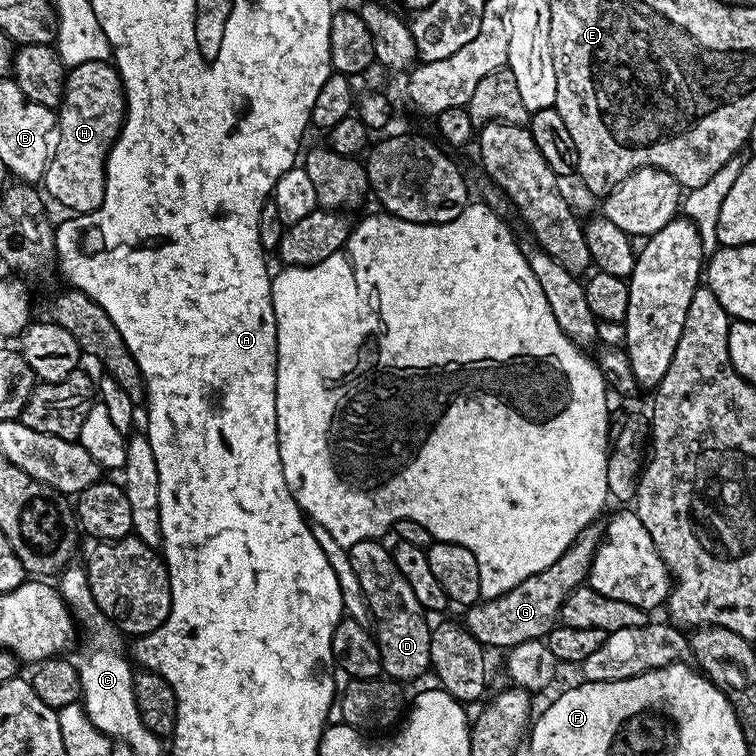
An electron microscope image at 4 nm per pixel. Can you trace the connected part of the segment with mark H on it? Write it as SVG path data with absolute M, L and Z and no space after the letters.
M108 60L82 62L68 68L64 77L64 98L58 109L58 135L54 140L52 156L48 159L48 168L44 171L42 188L49 197L53 196L58 203L72 214L93 212L102 206L104 201L104 167L110 150L124 125L124 87L116 72L115 63Z

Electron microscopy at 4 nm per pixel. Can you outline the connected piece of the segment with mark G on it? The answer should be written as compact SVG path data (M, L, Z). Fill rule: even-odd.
M599 523L589 524L580 531L576 541L564 551L562 558L554 562L554 566L546 566L546 570L526 578L526 582L518 582L514 590L502 594L496 600L481 599L471 605L465 611L468 613L465 614L464 620L462 619L464 629L488 650L492 648L507 650L522 642L544 640L548 632L556 627L568 595L587 581L601 535L602 528Z

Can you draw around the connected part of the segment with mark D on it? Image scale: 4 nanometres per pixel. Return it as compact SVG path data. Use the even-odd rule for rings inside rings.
M363 540L353 544L348 549L350 566L354 566L354 574L358 574L358 583L362 585L362 594L366 594L366 602L372 615L371 623L376 624L374 635L380 647L383 675L397 682L416 680L432 666L432 628L428 624L429 617L424 607L418 602L418 598L414 598L414 590L410 590L406 578L398 574L398 566L394 566L391 551L387 547L384 549L382 545L380 540Z

